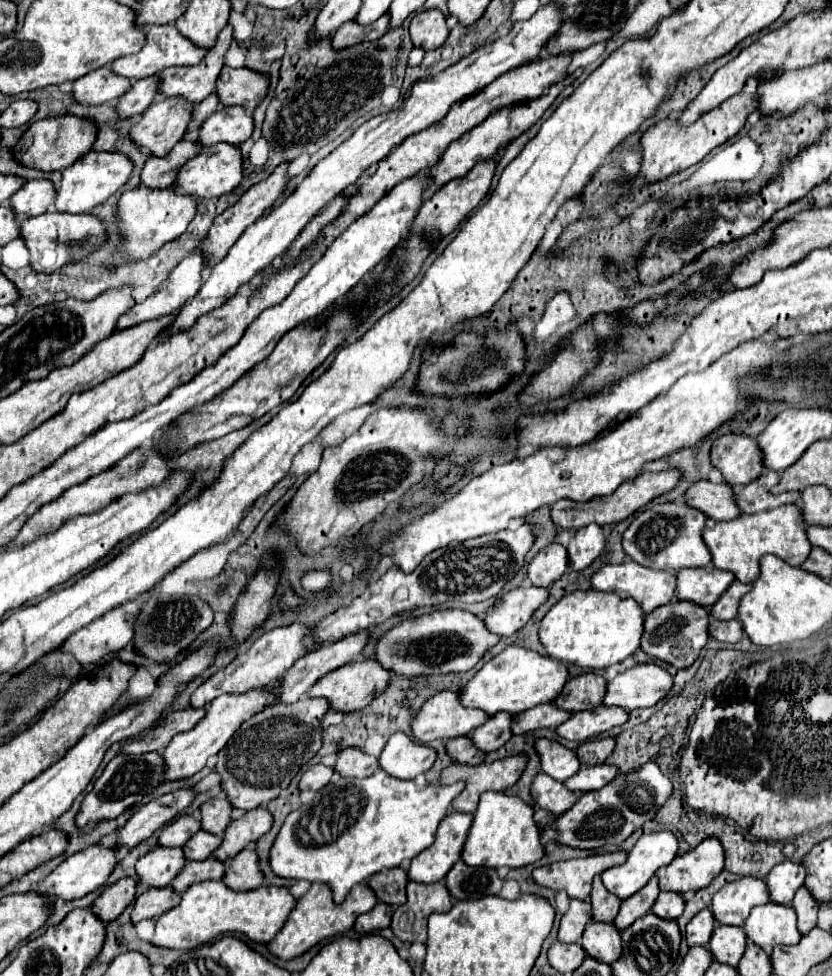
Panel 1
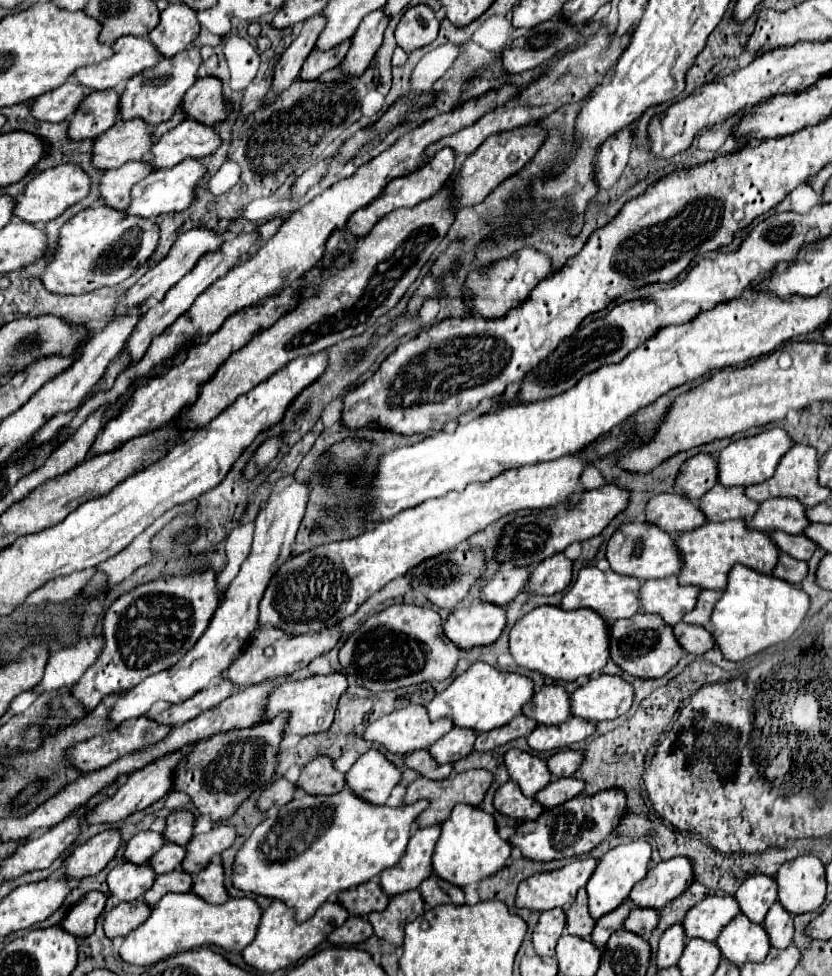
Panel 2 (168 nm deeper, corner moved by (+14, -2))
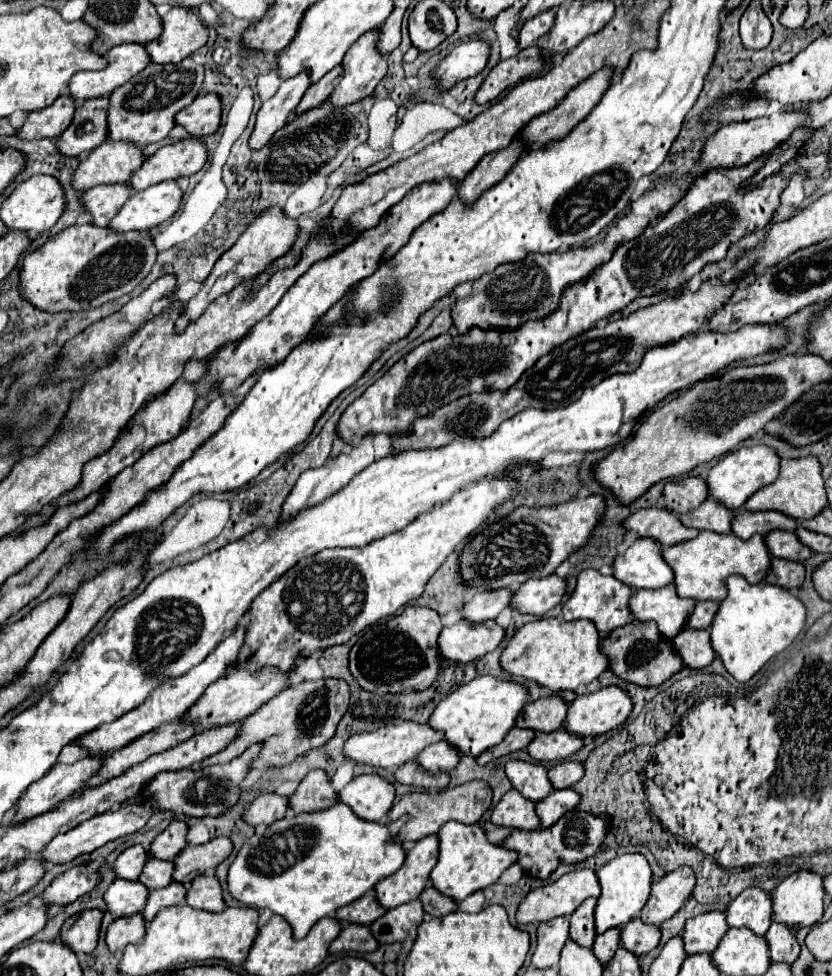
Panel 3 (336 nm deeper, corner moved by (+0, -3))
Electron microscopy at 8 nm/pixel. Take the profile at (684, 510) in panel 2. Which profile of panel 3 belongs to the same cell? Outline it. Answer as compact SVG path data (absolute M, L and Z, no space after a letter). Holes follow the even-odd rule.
M648 507L640 509L634 515L630 515L624 521L624 527L628 531L636 531L640 537L652 537L660 541L664 547L676 545L680 541L696 537L700 531L686 527L678 513L666 509L666 507Z

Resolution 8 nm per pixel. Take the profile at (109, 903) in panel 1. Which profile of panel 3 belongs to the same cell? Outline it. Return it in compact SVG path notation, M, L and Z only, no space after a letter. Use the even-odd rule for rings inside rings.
M86 909L74 917L70 917L62 925L62 941L74 949L74 953L92 953L98 943L100 923L102 923L100 909Z

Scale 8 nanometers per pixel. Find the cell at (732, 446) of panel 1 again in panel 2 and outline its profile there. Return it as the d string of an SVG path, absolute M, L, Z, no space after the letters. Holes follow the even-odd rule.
M696 454L688 458L676 476L676 486L684 492L692 502L700 500L704 492L716 486L716 460L708 454Z

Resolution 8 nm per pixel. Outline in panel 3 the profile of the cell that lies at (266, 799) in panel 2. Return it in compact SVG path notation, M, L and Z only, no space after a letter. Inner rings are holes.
M262 793L252 801L250 809L244 811L244 821L250 823L252 827L256 827L260 823L272 825L274 821L282 819L288 813L288 807L290 807L290 801L286 795Z

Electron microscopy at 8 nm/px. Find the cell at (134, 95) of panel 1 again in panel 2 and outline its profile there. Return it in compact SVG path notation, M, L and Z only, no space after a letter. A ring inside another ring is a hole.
M90 92L76 112L68 118L68 138L88 140L98 138L118 118L118 92Z

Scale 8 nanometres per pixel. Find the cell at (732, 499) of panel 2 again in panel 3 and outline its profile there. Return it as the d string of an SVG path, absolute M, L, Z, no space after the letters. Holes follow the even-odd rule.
M706 499L698 509L688 511L680 515L684 525L696 527L700 531L716 531L716 533L730 533L732 531L732 519L736 517L734 509L728 509L724 503Z

